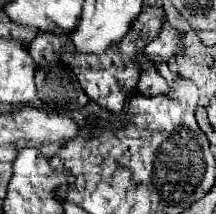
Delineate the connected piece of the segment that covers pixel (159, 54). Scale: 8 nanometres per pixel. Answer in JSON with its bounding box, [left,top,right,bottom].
[145,23,183,63]

